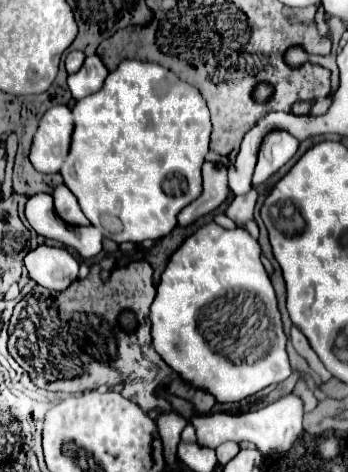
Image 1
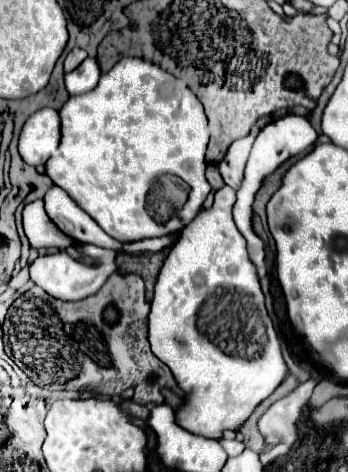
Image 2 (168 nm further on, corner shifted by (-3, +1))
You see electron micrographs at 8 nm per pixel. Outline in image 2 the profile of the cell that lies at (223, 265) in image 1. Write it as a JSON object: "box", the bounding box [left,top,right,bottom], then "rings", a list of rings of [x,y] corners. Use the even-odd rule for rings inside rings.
{"box":[147,188,287,440],"rings":[[[219,188],[211,208],[203,210],[179,236],[169,250],[155,282],[155,296],[147,316],[151,352],[169,366],[179,388],[185,392],[183,404],[175,410],[175,422],[197,436],[223,440],[225,430],[237,432],[253,414],[257,404],[265,400],[285,378],[287,364],[281,356],[279,338],[265,310],[263,292],[255,266],[239,234],[231,208],[235,204],[233,188]]]}

